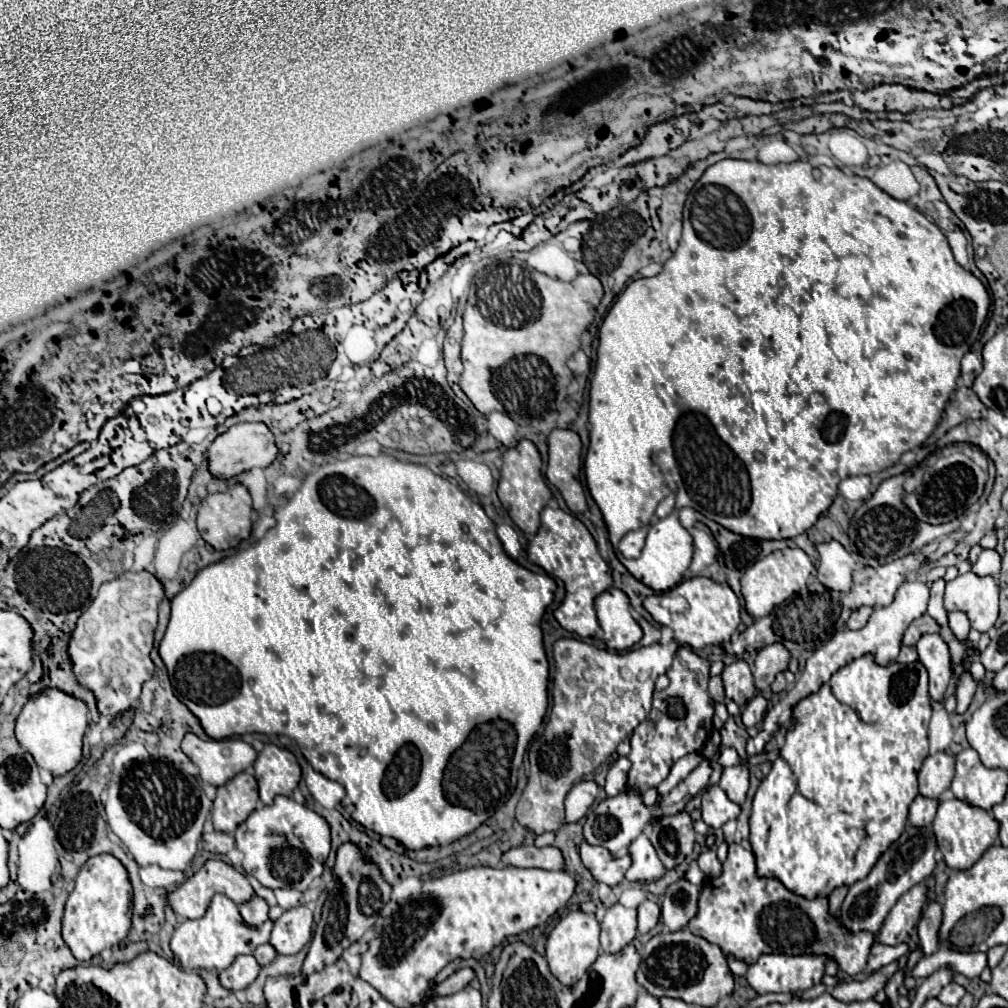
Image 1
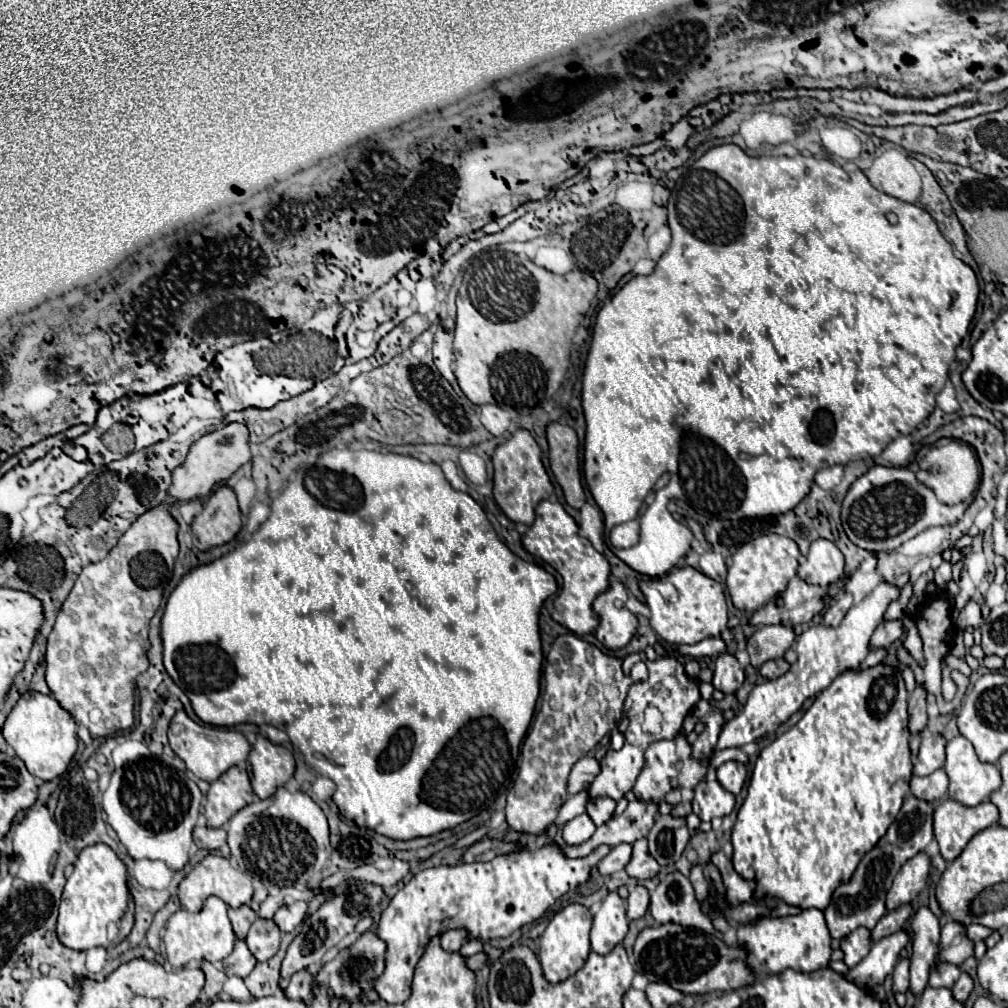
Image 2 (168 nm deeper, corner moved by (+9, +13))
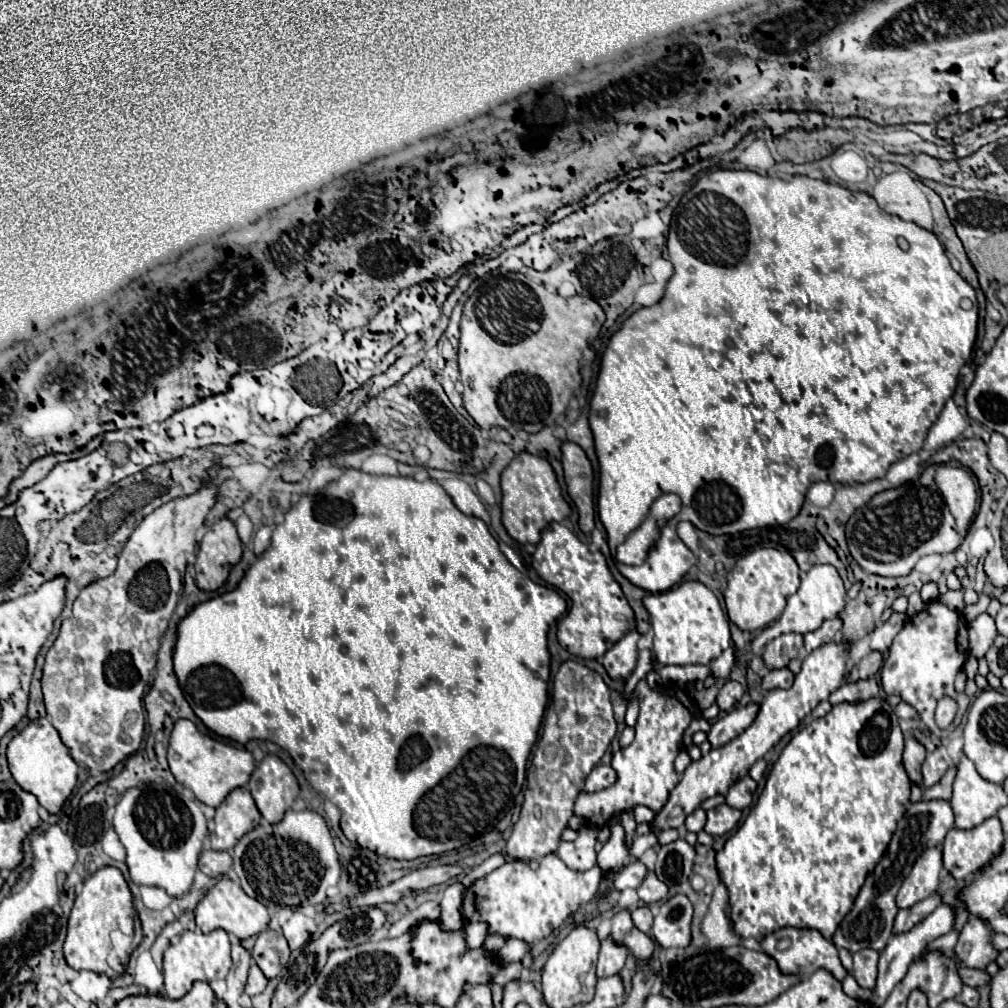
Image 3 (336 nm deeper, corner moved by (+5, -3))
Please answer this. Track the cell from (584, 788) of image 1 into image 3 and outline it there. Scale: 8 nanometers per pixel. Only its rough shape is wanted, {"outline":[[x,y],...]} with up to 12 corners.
{"outline":[[599,764],[583,784],[583,792],[599,792],[617,780],[611,766]]}

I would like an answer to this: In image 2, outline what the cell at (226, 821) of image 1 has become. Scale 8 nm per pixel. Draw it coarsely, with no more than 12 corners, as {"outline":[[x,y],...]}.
{"outline":[[237,766],[211,782],[205,818],[221,828],[253,802],[249,774]]}

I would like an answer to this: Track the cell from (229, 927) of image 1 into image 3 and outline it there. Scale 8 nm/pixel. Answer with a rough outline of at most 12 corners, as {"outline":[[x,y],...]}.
{"outline":[[185,930],[163,956],[165,994],[231,968],[225,930]]}

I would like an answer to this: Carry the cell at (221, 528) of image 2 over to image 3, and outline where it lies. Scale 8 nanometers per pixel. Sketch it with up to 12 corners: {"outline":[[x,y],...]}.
{"outline":[[229,518],[201,540],[195,580],[217,590],[243,554]]}

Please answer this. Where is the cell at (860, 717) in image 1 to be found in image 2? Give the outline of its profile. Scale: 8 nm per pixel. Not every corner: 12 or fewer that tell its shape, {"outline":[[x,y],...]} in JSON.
{"outline":[[899,668],[843,672],[755,762],[753,900],[825,910],[911,780]]}

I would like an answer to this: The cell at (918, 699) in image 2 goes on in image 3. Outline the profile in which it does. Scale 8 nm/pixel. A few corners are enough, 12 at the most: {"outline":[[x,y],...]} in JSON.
{"outline":[[905,738],[903,764],[911,782],[921,786],[925,746]]}

